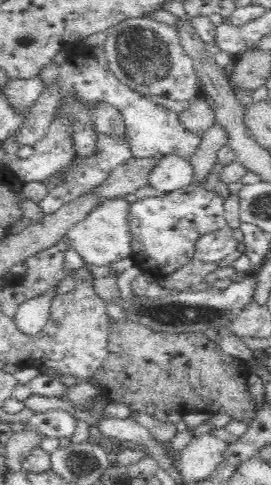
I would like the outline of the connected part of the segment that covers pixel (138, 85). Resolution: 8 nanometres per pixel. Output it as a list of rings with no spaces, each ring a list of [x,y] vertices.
[[[142,17],[123,20],[107,32],[104,57],[121,83],[140,94],[161,95],[173,101],[191,102],[201,94],[194,59],[183,48],[176,28],[151,17]]]

